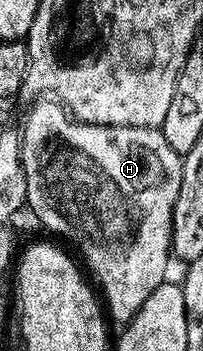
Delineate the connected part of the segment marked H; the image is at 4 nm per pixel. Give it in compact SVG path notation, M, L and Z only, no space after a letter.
M54 98L36 100L39 101L24 114L19 132L19 162L25 166L27 179L26 207L43 219L49 231L72 240L83 251L91 267L90 275L99 279L98 287L110 319L115 319L119 326L126 325L145 306L145 298L168 279L167 263L173 260L173 206L183 181L182 153L169 146L158 128L87 124L76 120Z

